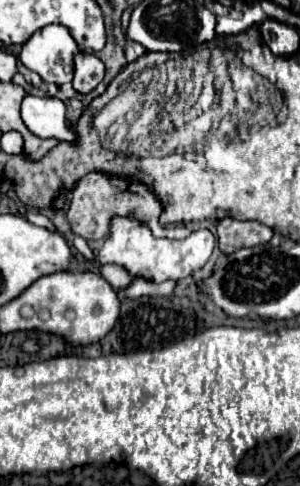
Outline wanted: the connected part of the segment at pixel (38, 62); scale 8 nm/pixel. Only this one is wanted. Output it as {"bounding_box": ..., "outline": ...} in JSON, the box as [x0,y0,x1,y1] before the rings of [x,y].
{"bounding_box":[19,25,77,85],"outline":[[[49,25],[23,45],[19,59],[27,69],[39,73],[45,83],[63,85],[73,79],[73,57],[77,53],[77,43],[69,31],[61,25]]]}

